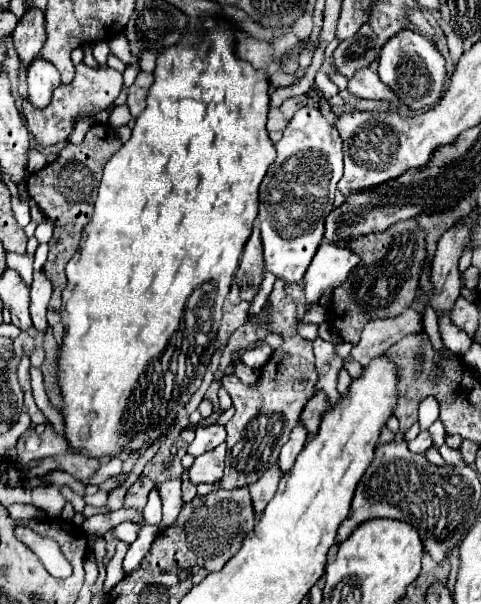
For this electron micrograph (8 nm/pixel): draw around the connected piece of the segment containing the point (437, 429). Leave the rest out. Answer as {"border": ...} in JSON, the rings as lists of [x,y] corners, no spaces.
{"border":[[[436,420],[436,422],[428,428],[428,432],[430,432],[432,440],[434,440],[434,446],[436,446],[436,448],[440,448],[440,446],[444,444],[444,438],[446,438],[446,432],[444,432],[442,422],[440,422],[440,420]]]}

